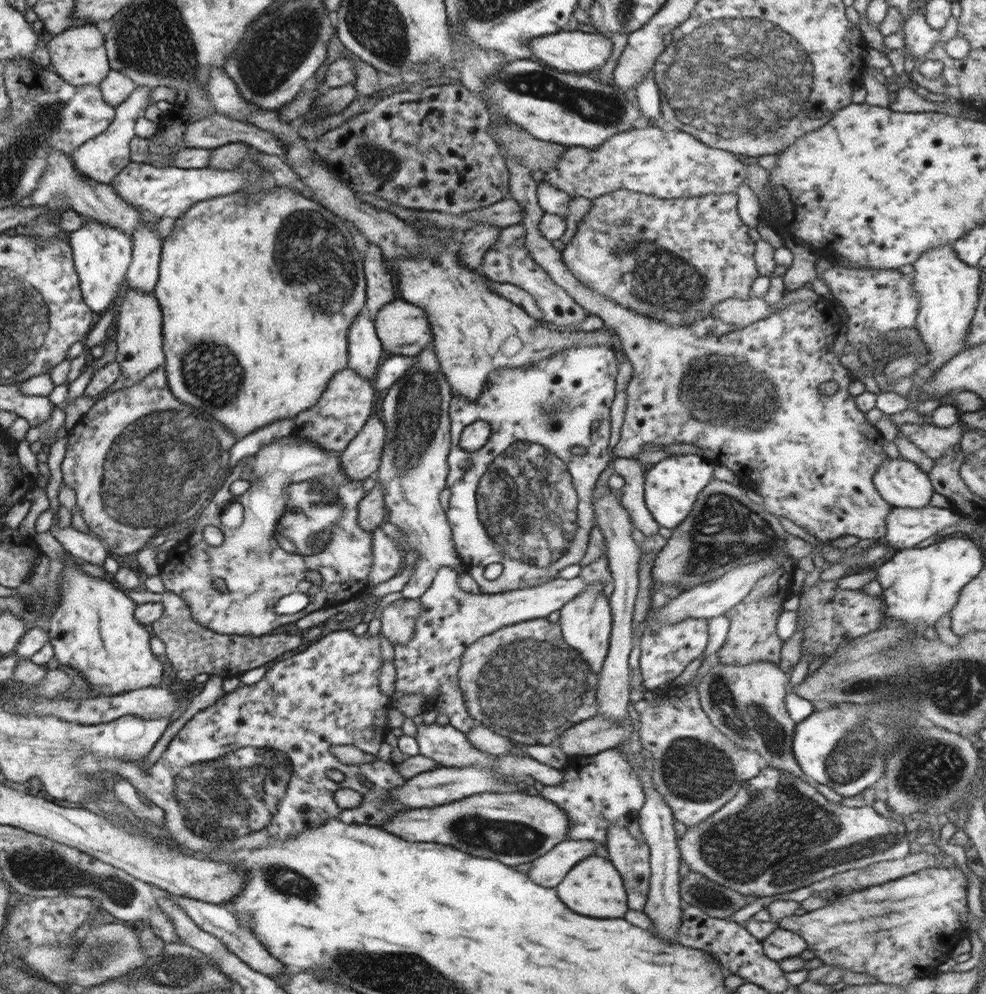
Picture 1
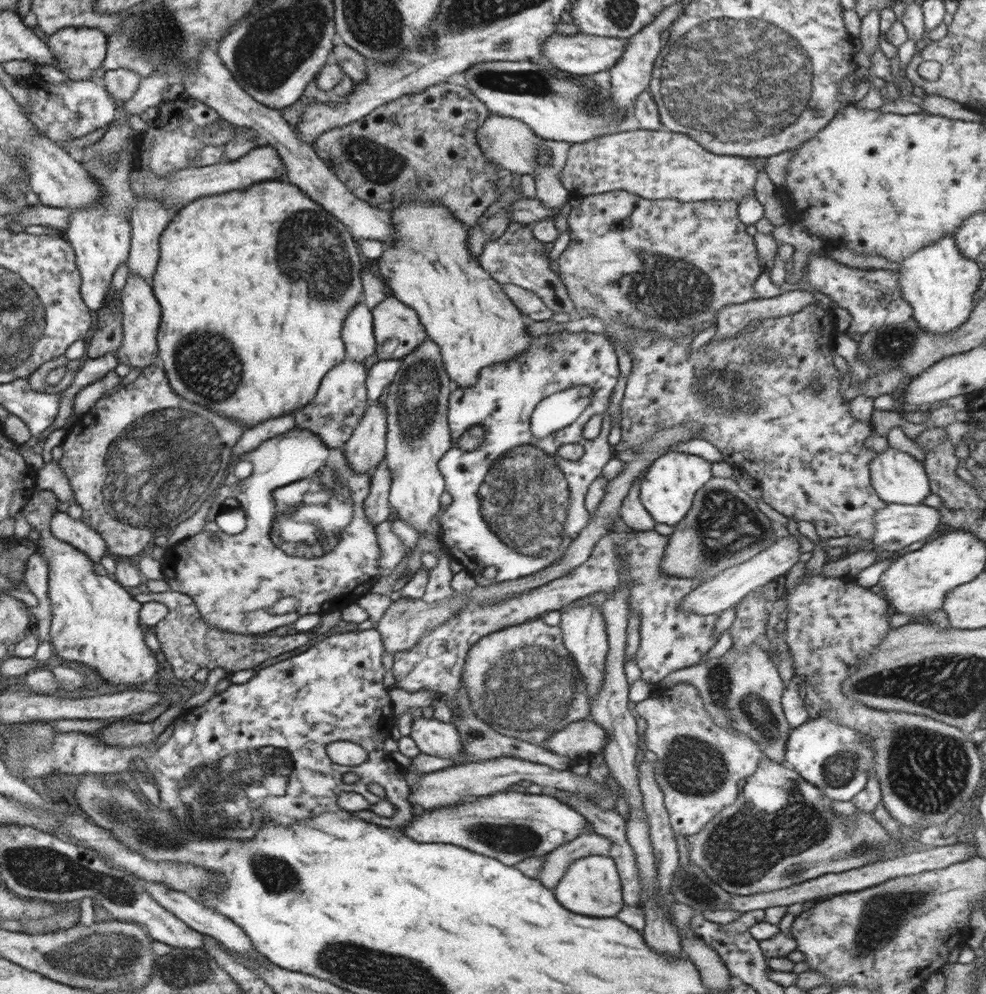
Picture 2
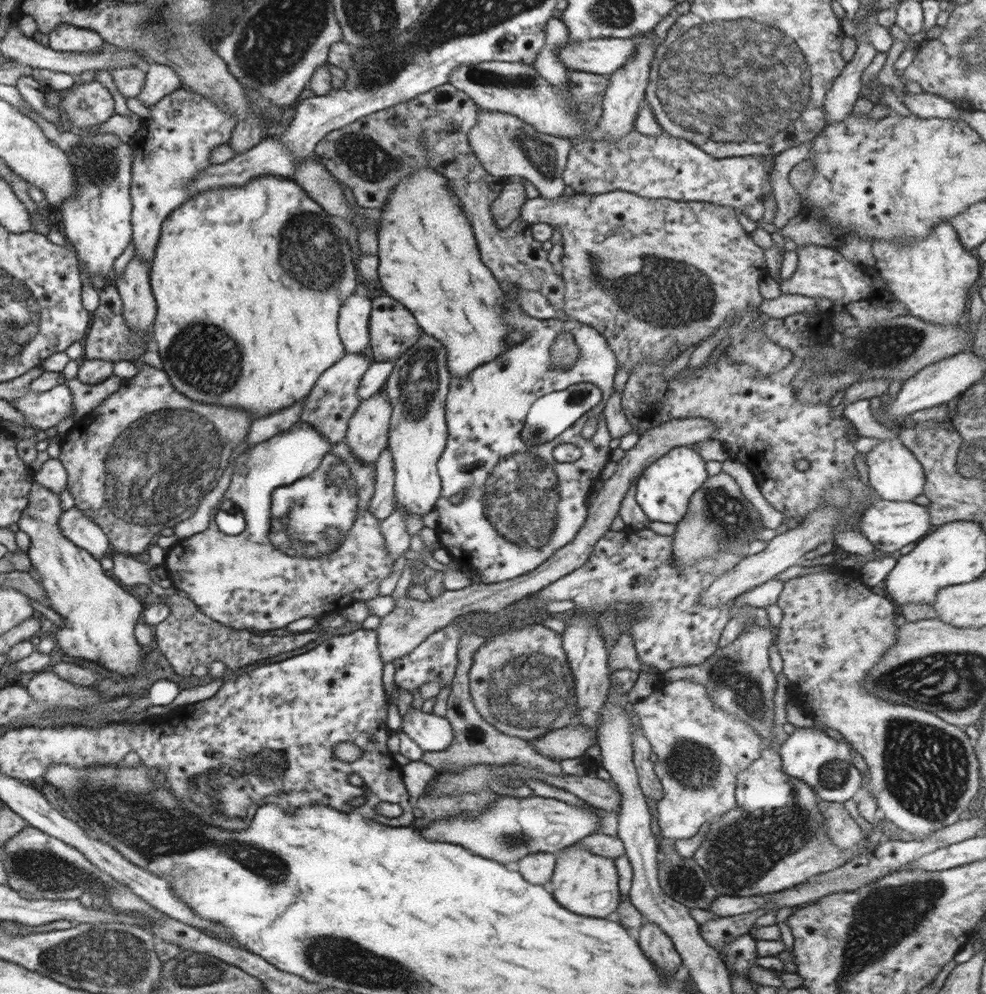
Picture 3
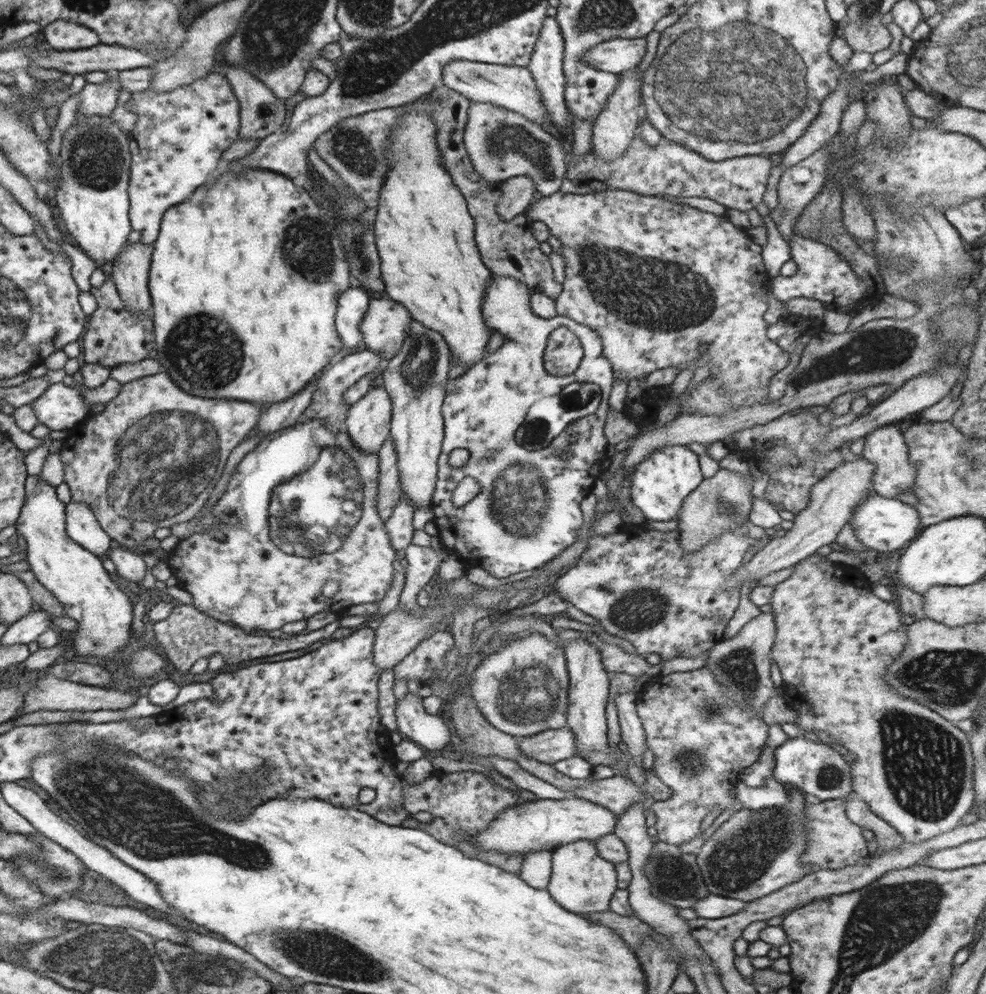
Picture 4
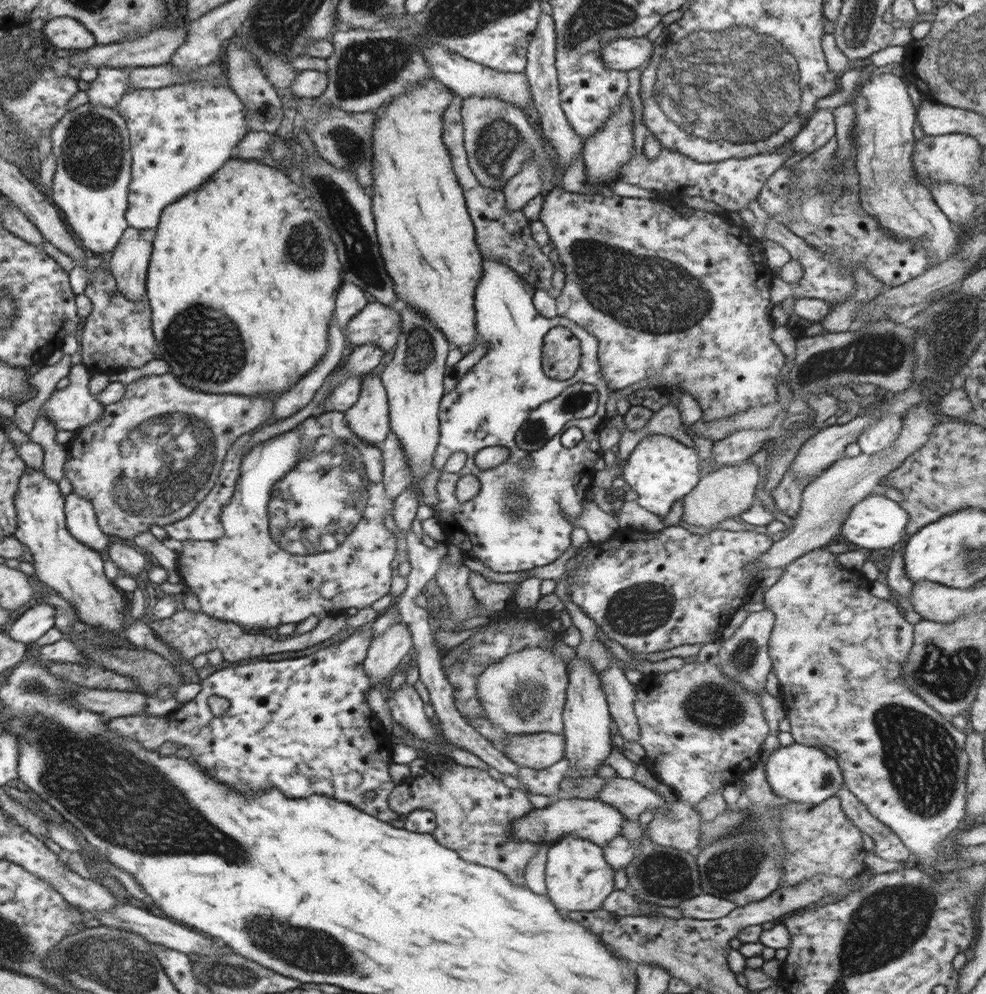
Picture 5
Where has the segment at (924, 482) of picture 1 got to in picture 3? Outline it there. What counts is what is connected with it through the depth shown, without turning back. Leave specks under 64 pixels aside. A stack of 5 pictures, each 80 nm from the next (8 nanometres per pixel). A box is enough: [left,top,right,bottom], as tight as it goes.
[865,436,926,502]

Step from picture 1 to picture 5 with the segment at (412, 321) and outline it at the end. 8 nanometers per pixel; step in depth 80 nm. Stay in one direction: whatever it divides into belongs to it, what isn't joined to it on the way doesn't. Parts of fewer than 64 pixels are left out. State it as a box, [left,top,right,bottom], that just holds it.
[346,301,401,352]

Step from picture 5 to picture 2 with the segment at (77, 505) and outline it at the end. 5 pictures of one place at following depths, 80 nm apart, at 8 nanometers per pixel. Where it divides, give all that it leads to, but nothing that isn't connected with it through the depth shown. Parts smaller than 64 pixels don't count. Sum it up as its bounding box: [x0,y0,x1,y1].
[50,508,109,563]

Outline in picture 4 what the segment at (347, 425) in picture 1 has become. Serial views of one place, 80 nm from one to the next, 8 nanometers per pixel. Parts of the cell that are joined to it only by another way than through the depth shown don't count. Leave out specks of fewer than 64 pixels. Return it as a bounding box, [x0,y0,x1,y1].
[304,349,381,435]

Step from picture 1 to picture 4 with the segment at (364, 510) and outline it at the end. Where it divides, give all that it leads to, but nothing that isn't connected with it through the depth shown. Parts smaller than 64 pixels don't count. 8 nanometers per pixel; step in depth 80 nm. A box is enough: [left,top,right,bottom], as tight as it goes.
[376,437,403,521]

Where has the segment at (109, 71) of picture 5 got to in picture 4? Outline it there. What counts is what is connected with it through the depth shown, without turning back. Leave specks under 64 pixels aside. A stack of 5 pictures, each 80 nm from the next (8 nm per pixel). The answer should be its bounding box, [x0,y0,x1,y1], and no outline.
[77,72,121,116]

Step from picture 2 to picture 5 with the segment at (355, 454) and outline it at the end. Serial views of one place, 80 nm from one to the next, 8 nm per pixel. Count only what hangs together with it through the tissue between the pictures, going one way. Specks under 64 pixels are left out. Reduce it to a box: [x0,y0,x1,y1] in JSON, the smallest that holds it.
[345,370,391,445]

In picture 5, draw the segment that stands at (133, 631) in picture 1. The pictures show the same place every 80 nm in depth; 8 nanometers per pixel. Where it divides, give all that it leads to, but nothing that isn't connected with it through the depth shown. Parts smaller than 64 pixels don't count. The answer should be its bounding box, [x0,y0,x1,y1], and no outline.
[12,468,125,636]

